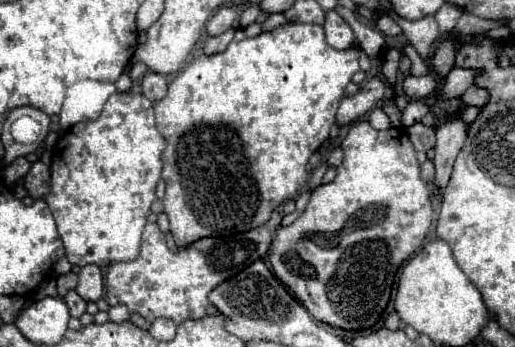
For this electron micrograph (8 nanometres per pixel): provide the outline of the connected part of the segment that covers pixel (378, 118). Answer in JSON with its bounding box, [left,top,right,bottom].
[368,108,392,130]

